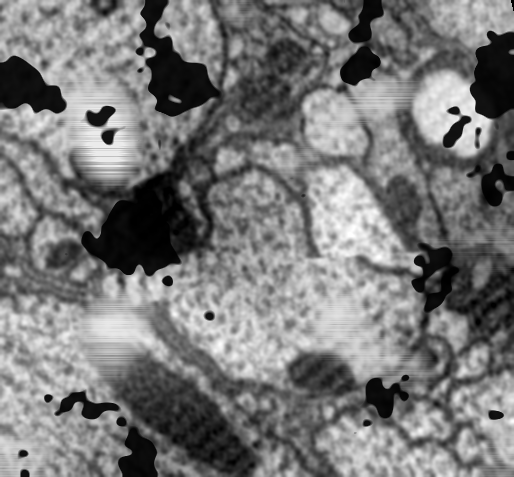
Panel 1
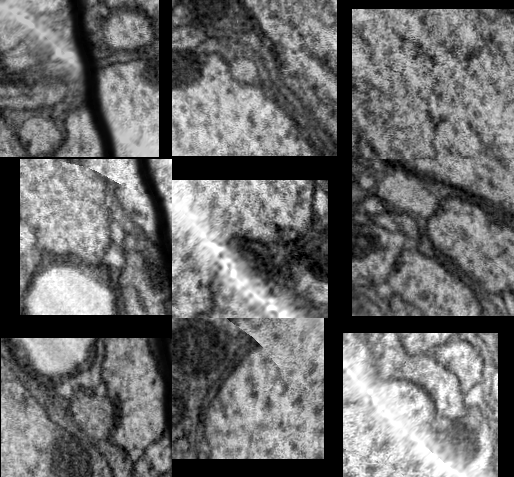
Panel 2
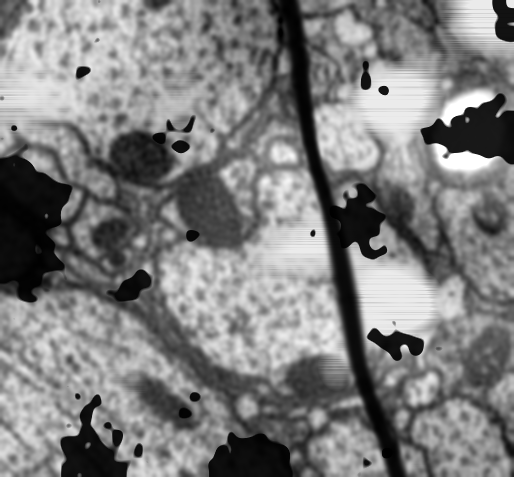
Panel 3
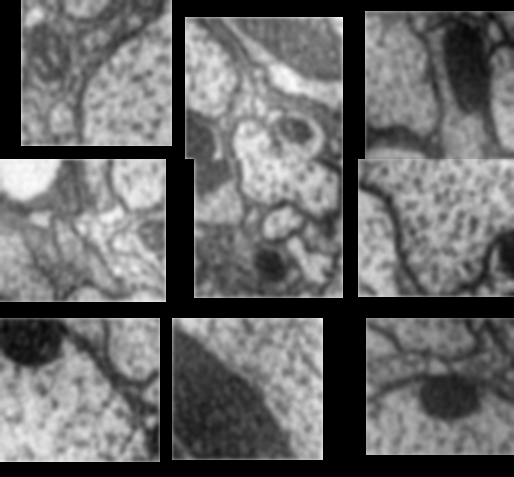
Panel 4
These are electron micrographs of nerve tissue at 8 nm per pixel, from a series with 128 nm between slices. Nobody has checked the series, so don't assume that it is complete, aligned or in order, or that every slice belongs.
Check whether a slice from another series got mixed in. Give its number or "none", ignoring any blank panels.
none

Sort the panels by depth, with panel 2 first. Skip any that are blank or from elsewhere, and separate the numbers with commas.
2, 3, 1, 4

